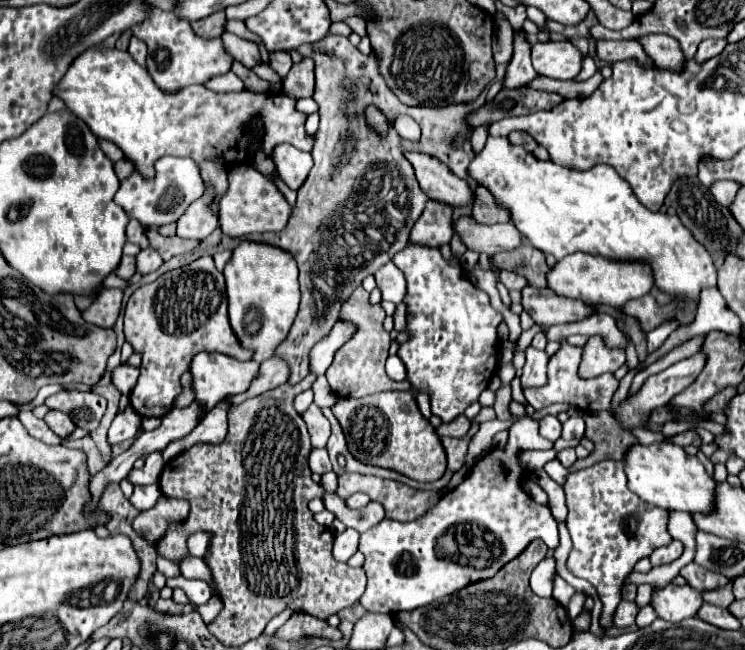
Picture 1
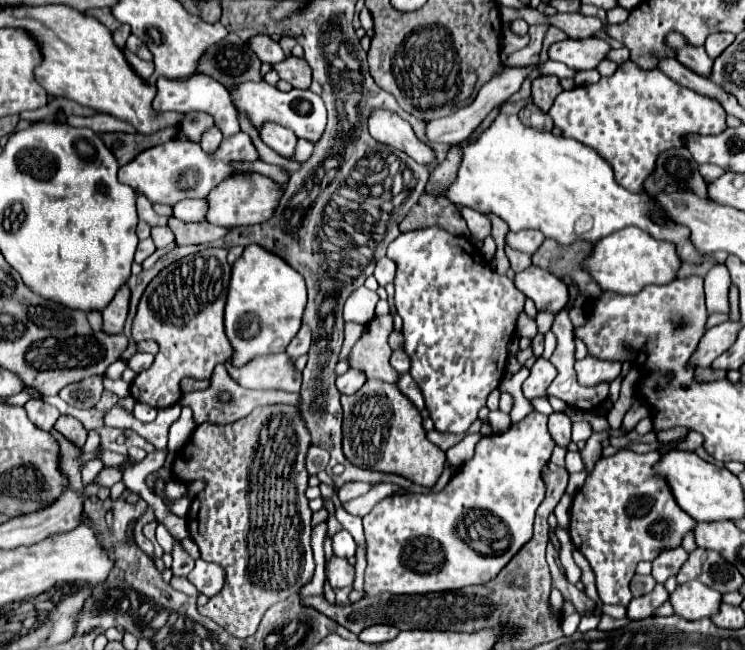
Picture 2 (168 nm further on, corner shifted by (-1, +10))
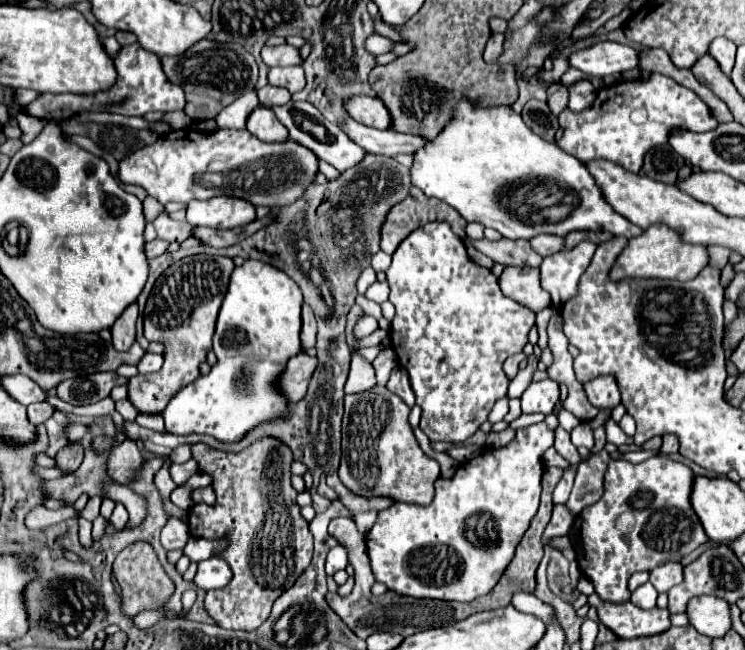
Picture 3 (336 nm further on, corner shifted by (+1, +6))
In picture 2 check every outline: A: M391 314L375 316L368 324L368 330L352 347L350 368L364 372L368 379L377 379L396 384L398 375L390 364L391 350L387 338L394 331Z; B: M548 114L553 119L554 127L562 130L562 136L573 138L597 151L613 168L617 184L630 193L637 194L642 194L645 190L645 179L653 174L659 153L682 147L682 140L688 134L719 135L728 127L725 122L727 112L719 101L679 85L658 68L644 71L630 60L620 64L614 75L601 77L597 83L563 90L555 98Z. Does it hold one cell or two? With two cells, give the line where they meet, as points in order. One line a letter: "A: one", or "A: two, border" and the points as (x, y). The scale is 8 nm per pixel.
A: one
B: one

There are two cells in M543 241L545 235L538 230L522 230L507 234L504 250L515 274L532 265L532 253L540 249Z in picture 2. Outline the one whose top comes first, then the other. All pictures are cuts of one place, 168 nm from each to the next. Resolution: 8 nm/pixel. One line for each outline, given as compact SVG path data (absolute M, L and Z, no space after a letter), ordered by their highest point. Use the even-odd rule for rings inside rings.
M538 230L509 232L506 238L506 244L510 247L530 254L540 249L543 241L545 241L545 235Z
M510 245L504 246L505 254L510 262L510 267L515 274L528 269L532 265L532 254L513 249Z

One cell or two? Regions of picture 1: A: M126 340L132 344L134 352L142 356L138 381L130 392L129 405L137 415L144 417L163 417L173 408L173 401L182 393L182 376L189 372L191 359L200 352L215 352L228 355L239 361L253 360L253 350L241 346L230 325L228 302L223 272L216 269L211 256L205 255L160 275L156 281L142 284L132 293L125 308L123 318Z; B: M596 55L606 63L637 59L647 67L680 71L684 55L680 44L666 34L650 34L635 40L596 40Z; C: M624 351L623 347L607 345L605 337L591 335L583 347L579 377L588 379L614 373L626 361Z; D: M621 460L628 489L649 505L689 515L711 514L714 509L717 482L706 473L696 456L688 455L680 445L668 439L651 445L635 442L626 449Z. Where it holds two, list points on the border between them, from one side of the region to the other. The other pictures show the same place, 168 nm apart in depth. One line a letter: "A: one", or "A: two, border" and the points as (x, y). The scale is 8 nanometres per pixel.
A: one
B: two, border (634, 40), (641, 46), (655, 65)
C: one
D: one

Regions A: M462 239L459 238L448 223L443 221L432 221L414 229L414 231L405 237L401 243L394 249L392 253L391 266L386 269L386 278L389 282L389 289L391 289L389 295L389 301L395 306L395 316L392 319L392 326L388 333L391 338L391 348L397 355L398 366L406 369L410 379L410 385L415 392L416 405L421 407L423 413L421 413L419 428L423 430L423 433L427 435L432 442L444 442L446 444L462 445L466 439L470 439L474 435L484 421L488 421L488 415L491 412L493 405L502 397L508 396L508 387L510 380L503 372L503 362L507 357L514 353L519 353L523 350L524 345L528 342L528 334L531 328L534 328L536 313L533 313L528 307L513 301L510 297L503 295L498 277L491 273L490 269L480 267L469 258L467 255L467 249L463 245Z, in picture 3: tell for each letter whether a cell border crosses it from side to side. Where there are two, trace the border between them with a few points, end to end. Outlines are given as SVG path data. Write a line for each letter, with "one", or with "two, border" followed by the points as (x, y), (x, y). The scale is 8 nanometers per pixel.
A: one

